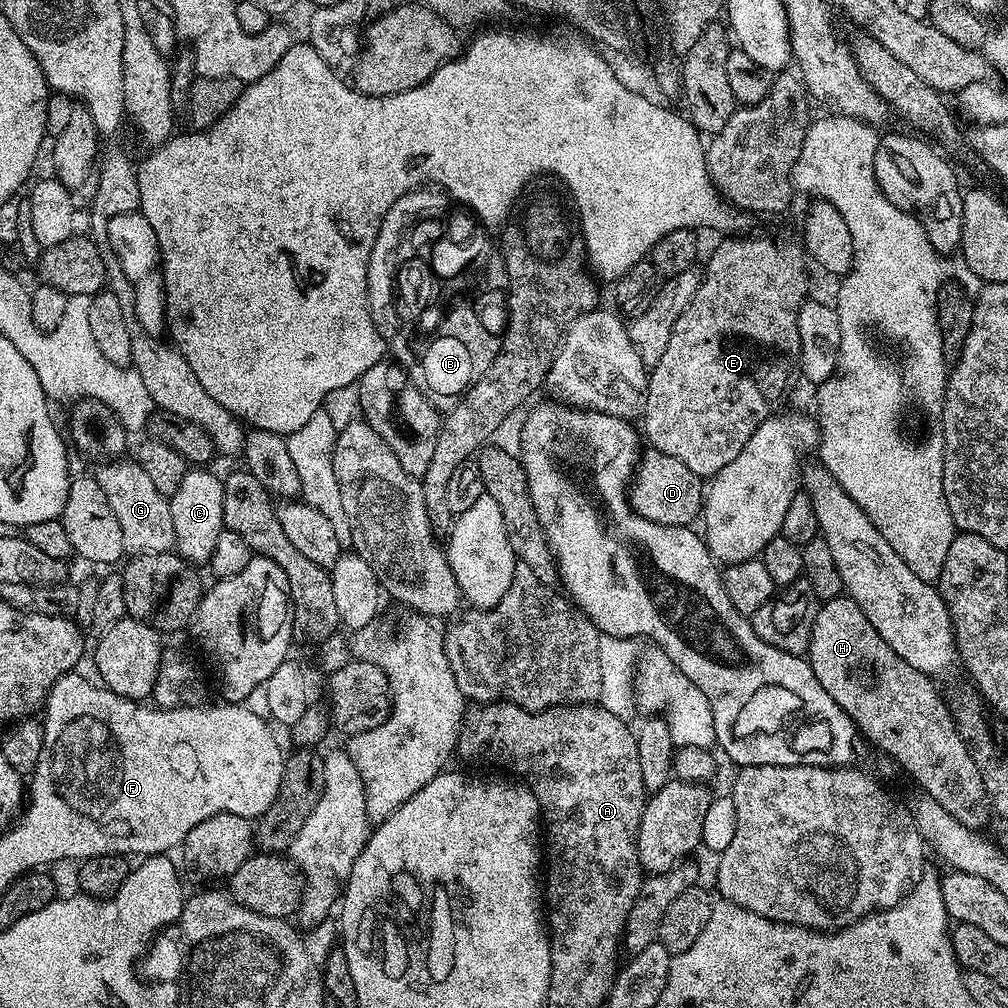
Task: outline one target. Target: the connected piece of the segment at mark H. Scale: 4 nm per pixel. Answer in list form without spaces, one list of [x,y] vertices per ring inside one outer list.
[[[844,594],[819,605],[806,654],[818,682],[822,682],[822,690],[826,690],[826,694],[830,694],[830,698],[842,706],[844,713],[855,722],[861,737],[864,735],[874,747],[892,756],[893,762],[902,771],[912,775],[913,782],[917,784],[915,787],[938,802],[962,826],[975,830],[984,828],[982,826],[990,817],[990,812],[986,807],[982,774],[978,766],[974,766],[967,742],[962,734],[958,734],[947,699],[943,695],[940,697],[939,690],[932,685],[935,684],[933,677],[914,670],[914,666],[902,661],[870,625],[861,607]]]

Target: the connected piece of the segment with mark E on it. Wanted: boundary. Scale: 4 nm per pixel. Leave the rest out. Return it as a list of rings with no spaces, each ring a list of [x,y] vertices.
[[[740,234],[735,238],[724,238],[720,245],[712,252],[712,257],[708,260],[708,265],[702,268],[702,275],[700,278],[700,285],[694,294],[694,298],[690,302],[690,306],[686,306],[686,310],[682,310],[682,314],[678,318],[678,322],[674,322],[674,330],[670,334],[670,343],[666,345],[666,350],[662,353],[662,358],[658,358],[658,362],[651,365],[650,375],[648,378],[648,393],[646,393],[646,402],[644,403],[644,411],[642,413],[642,421],[644,420],[644,428],[642,427],[643,435],[646,437],[653,449],[662,454],[670,454],[670,458],[678,458],[678,462],[682,462],[690,470],[694,470],[694,474],[701,478],[711,478],[718,474],[718,470],[722,470],[722,466],[727,466],[729,462],[734,462],[734,458],[738,458],[738,454],[742,454],[742,446],[746,446],[746,442],[750,442],[750,434],[754,434],[754,430],[758,430],[758,426],[762,426],[762,422],[768,419],[777,411],[776,408],[780,404],[780,399],[788,392],[788,383],[792,380],[792,372],[794,376],[794,369],[800,363],[800,343],[798,342],[798,310],[800,305],[804,303],[808,292],[808,272],[804,269],[806,265],[806,253],[799,243],[791,244],[788,240],[771,240],[768,236],[748,236],[749,234]]]

